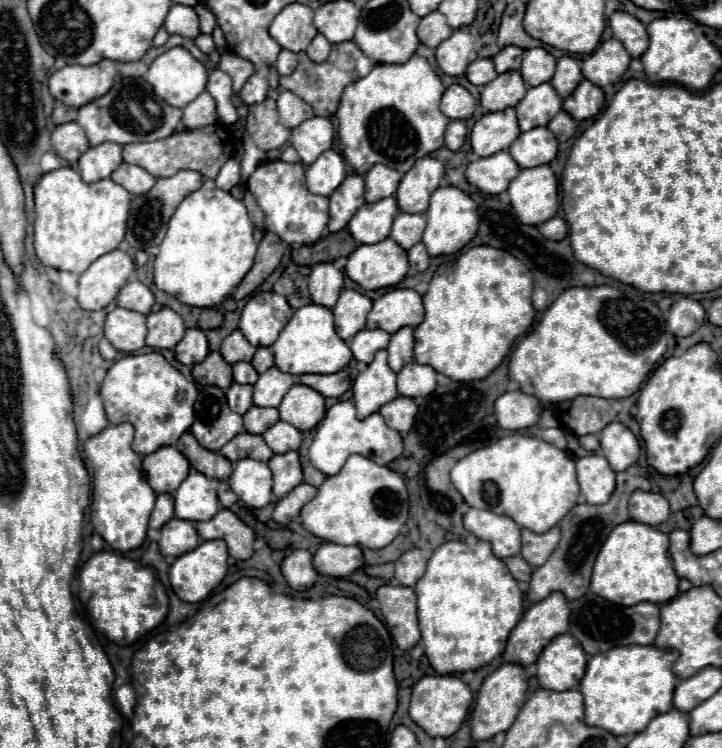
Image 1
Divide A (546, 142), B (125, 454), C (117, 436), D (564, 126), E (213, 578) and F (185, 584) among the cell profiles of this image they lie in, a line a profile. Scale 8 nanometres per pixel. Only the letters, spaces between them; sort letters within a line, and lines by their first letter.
A
B C
D
E F

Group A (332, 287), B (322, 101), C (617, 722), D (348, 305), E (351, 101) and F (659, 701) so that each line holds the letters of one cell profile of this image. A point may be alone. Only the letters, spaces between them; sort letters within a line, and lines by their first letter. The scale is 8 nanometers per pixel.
A
B
C F
D
E

